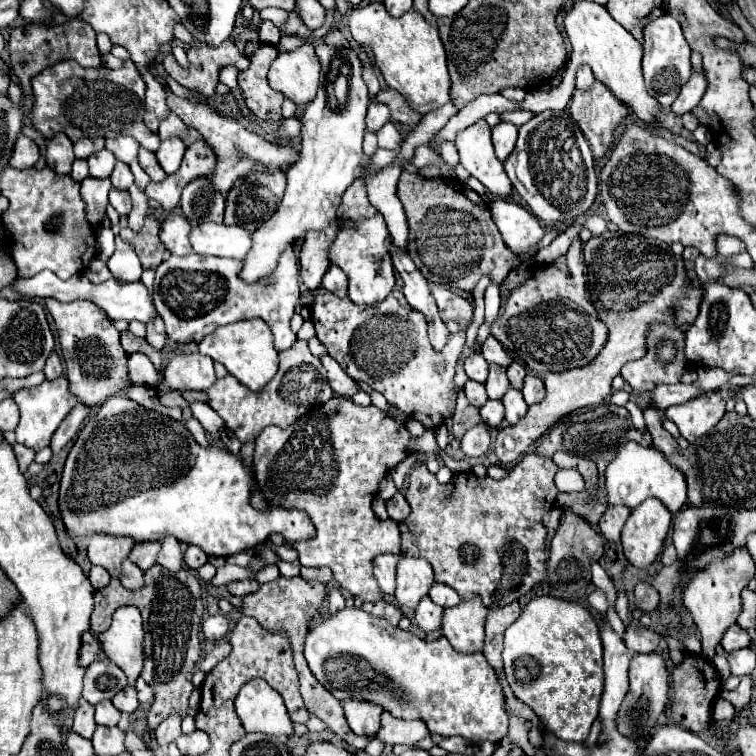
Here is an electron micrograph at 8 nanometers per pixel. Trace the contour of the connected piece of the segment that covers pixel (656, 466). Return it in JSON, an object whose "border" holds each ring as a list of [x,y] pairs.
{"border":[[[626,442],[614,462],[606,468],[606,500],[612,506],[628,506],[634,510],[646,498],[658,498],[672,514],[680,512],[686,504],[686,482],[680,470],[676,470],[654,446],[640,446],[638,442]]]}

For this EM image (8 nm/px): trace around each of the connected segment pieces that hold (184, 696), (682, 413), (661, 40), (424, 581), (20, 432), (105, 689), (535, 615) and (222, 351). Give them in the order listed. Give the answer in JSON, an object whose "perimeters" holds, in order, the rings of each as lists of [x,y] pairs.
{"perimeters":[[[[160,564],[152,566],[144,572],[146,586],[144,590],[124,590],[118,580],[110,580],[110,584],[102,590],[96,590],[94,594],[94,612],[90,616],[90,630],[92,632],[104,632],[110,626],[112,614],[116,608],[132,604],[140,610],[144,620],[144,668],[140,672],[140,678],[154,690],[154,702],[148,712],[148,728],[156,730],[162,720],[166,720],[172,712],[178,712],[184,716],[188,710],[188,698],[192,694],[194,684],[188,680],[188,674],[194,670],[198,658],[200,658],[200,638],[198,638],[198,626],[202,620],[202,586],[198,578],[190,570],[178,570],[168,572]]],[[[708,392],[704,398],[696,398],[696,402],[686,402],[680,406],[670,406],[664,410],[666,420],[674,422],[688,442],[694,442],[702,434],[706,434],[712,426],[720,422],[726,412],[726,396],[728,392]]],[[[662,14],[644,28],[644,60],[642,60],[642,70],[644,70],[644,80],[646,80],[646,90],[652,94],[664,108],[668,108],[680,88],[688,82],[692,74],[690,66],[690,46],[684,42],[684,34],[680,30],[680,24],[674,20],[672,14]]],[[[400,556],[398,588],[394,594],[400,606],[416,610],[418,602],[428,594],[432,584],[434,584],[432,566],[428,566],[428,562],[424,558]]],[[[56,378],[56,380],[44,380],[40,386],[36,388],[24,388],[14,396],[14,402],[20,408],[20,422],[16,426],[16,440],[28,448],[32,448],[34,452],[42,450],[44,446],[48,446],[54,430],[60,426],[60,422],[68,416],[68,412],[78,404],[78,398],[70,394],[68,390],[68,380]]],[[[108,658],[102,660],[94,660],[88,668],[86,668],[86,676],[84,676],[84,700],[88,700],[92,706],[96,706],[102,700],[110,700],[114,698],[120,690],[124,690],[126,686],[126,674],[112,662],[108,662]]],[[[550,596],[532,598],[522,610],[520,618],[512,626],[508,626],[504,634],[504,672],[514,696],[536,712],[538,720],[546,730],[554,732],[560,740],[586,740],[592,722],[598,718],[604,676],[600,628],[584,606]]],[[[240,320],[220,326],[212,334],[208,334],[208,338],[198,344],[198,348],[200,354],[210,356],[214,362],[220,362],[252,392],[262,390],[278,370],[278,352],[274,348],[274,336],[264,320]]]]}

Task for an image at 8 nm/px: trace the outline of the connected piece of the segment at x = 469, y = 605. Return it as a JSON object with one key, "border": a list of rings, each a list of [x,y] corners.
{"border":[[[480,598],[460,602],[460,606],[454,606],[452,610],[444,610],[442,634],[462,654],[482,652],[486,614],[488,608],[484,608]]]}

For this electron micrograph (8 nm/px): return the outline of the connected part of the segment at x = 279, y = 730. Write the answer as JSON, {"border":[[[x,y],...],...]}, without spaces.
{"border":[[[262,678],[244,684],[234,706],[246,732],[264,732],[282,740],[294,734],[282,696],[278,696]]]}

